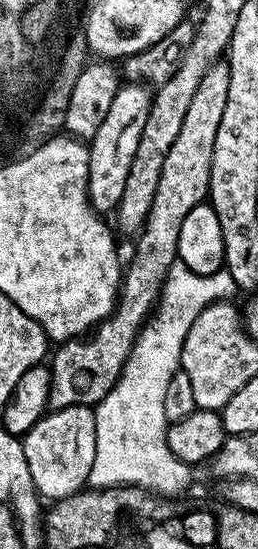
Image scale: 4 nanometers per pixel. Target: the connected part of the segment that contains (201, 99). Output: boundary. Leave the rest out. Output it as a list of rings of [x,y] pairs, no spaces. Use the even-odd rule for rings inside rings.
[[[219,59],[214,66],[200,79],[200,87],[196,87],[196,95],[188,106],[188,112],[184,114],[184,124],[180,127],[180,135],[176,135],[176,143],[172,143],[167,157],[164,158],[164,171],[160,171],[160,187],[156,187],[156,199],[150,208],[150,214],[146,216],[146,224],[142,232],[137,234],[138,246],[134,249],[134,258],[130,265],[125,266],[122,279],[122,288],[118,298],[118,304],[114,306],[113,313],[105,317],[99,325],[94,326],[89,335],[81,339],[61,342],[58,349],[49,358],[50,366],[50,404],[51,410],[63,409],[69,405],[98,404],[112,391],[112,387],[120,379],[124,363],[134,346],[134,340],[138,332],[146,324],[147,317],[154,312],[162,295],[162,284],[166,281],[169,268],[172,267],[178,255],[178,240],[180,239],[180,227],[184,224],[184,215],[192,211],[192,207],[203,204],[209,194],[209,175],[212,171],[212,153],[216,142],[216,131],[219,130],[220,119],[223,118],[224,103],[228,96],[229,67],[225,60]]]

